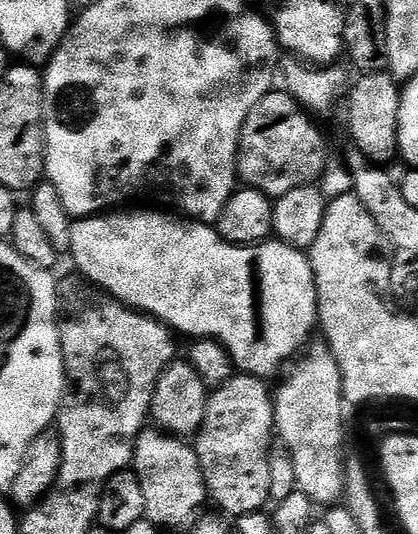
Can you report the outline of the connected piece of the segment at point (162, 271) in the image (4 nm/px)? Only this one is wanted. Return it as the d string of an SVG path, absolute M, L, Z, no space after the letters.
M112 210L107 214L73 219L70 230L70 257L72 256L73 262L76 263L75 271L87 283L99 288L101 292L107 292L126 307L135 308L137 312L145 312L147 316L161 320L172 329L173 333L181 337L184 335L188 336L187 338L217 340L230 354L233 365L246 376L269 378L268 376L274 375L280 367L283 369L289 361L303 353L306 345L313 339L312 331L315 333L318 328L318 305L316 303L316 275L312 269L312 261L301 249L291 248L275 238L269 238L263 244L231 244L220 237L215 227L201 224L191 218L181 218L179 215L169 214L164 210L124 211L128 210Z

